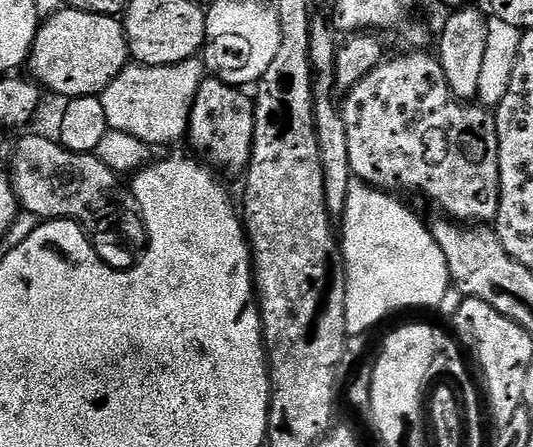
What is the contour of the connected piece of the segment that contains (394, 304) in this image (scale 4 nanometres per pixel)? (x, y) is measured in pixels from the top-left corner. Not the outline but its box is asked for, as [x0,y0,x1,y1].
[340,180,452,336]

